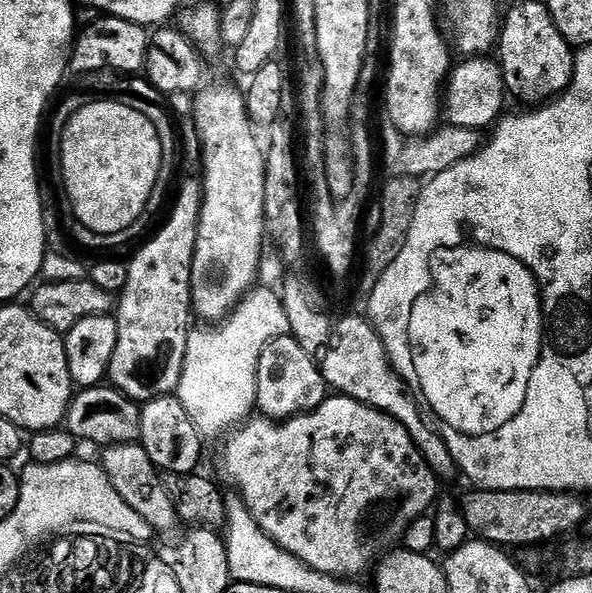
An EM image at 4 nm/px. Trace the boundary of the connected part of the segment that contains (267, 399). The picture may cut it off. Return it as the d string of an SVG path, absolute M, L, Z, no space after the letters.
M279 337L265 345L256 371L256 409L263 416L273 421L286 421L302 413L311 413L325 400L324 376L295 337Z

